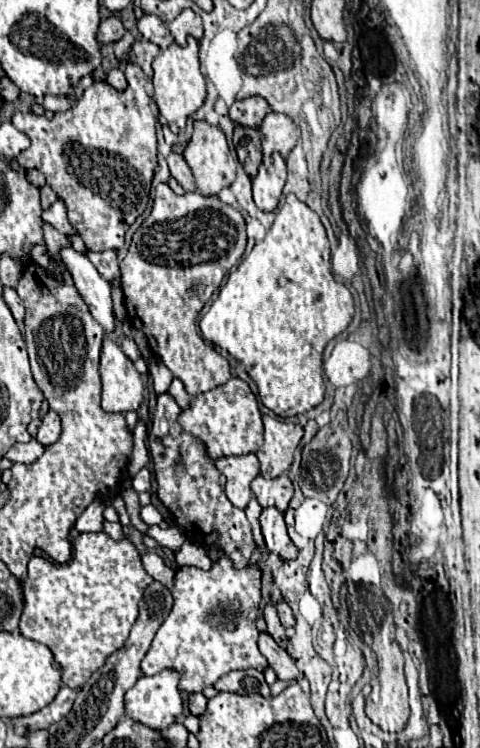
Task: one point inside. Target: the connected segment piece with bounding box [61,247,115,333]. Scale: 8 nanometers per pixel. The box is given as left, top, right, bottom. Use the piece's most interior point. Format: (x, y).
(96, 291)

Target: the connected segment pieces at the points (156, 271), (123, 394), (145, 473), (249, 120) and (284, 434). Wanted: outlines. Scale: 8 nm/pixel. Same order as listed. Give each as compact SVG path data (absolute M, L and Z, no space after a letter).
M167 183L155 187L155 201L149 217L135 231L127 257L119 263L121 267L121 289L125 293L125 307L133 321L137 317L143 325L139 329L147 335L151 351L165 363L173 377L181 379L187 393L197 395L223 385L231 379L231 369L227 359L215 351L213 345L201 339L197 333L199 311L209 301L213 291L221 285L229 269L243 257L247 243L243 215L231 205L223 203L219 197L205 197L197 191L175 195Z
M109 337L103 339L101 349L101 383L101 407L105 411L127 413L139 409L145 393L141 375L135 371L133 361Z
M141 469L135 477L133 477L133 489L137 493L143 493L143 491L151 491L151 475L149 475L149 469Z
M249 97L235 101L229 109L231 119L243 127L261 127L261 121L267 113L271 113L271 107L263 97Z
M263 417L265 423L265 443L257 451L263 477L279 477L293 463L293 451L297 449L303 427L299 423L283 423L273 417Z

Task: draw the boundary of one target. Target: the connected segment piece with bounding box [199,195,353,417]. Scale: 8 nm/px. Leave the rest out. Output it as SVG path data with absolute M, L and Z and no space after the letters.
M287 195L285 205L279 209L267 237L257 243L241 265L229 275L227 283L219 291L219 297L199 321L199 327L207 341L229 351L245 365L265 407L279 417L295 417L323 403L323 349L331 339L349 327L351 319L353 297L349 289L343 283L337 283L331 275L329 239L319 215L295 195Z

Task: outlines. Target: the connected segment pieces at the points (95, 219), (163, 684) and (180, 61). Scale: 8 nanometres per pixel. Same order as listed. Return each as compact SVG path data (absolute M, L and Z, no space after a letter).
M139 65L127 67L125 77L129 85L123 93L115 91L105 81L95 81L71 109L55 113L53 119L39 117L35 113L15 113L13 117L13 125L31 139L29 149L17 157L17 163L23 169L39 169L45 173L47 185L51 185L57 197L65 201L69 221L75 229L79 229L79 235L89 251L117 251L123 247L125 231L147 207L153 169L157 165L157 133L155 117L149 107L149 95L145 91L147 77Z
M163 669L153 677L139 677L139 681L125 693L125 715L151 729L157 731L167 729L171 723L175 723L183 709L179 679L181 679L179 673L175 673L173 669Z
M189 37L187 47L179 47L177 43L169 45L159 57L153 61L153 85L155 85L155 101L161 115L167 119L167 125L173 133L183 133L187 119L203 105L205 101L205 79L199 71L199 43L197 39Z

